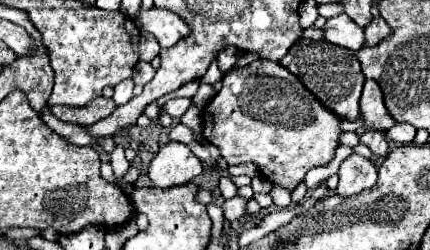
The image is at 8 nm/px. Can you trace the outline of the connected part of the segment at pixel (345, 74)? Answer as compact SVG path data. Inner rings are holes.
M297 40L279 64L285 66L291 74L295 74L303 82L303 86L311 94L315 94L315 98L325 104L325 108L333 110L341 120L359 118L359 96L365 76L361 72L361 64L355 52L341 46L329 46L329 42L325 40Z

